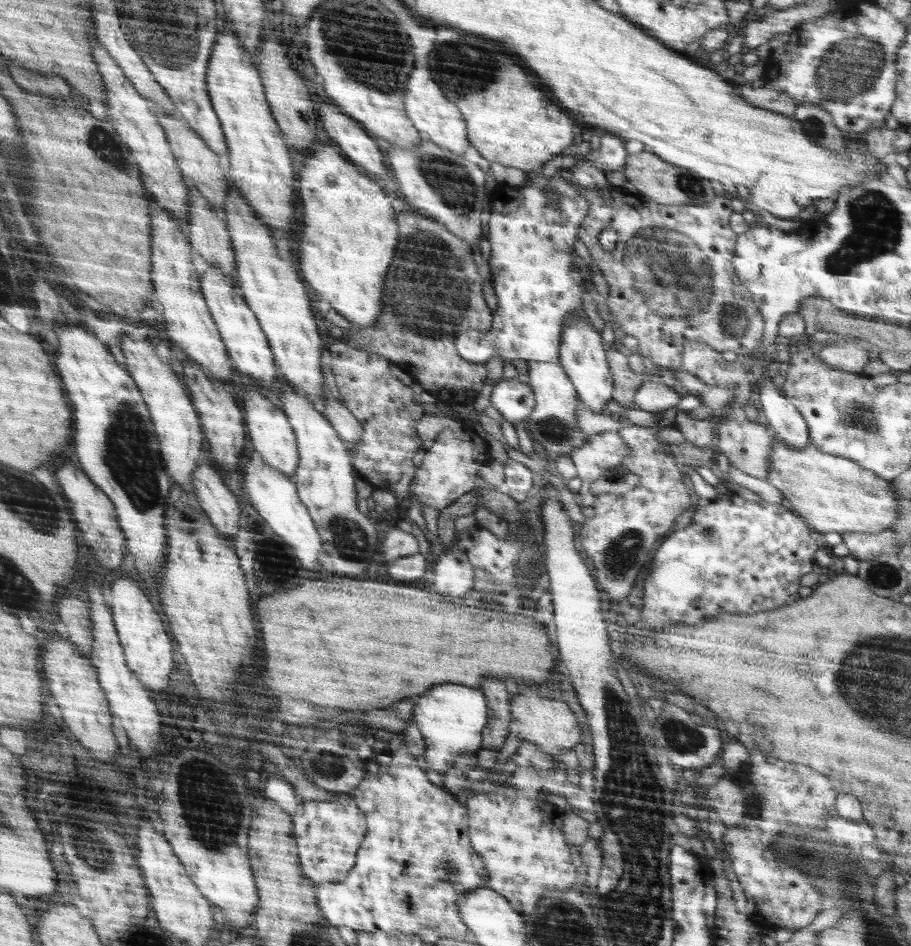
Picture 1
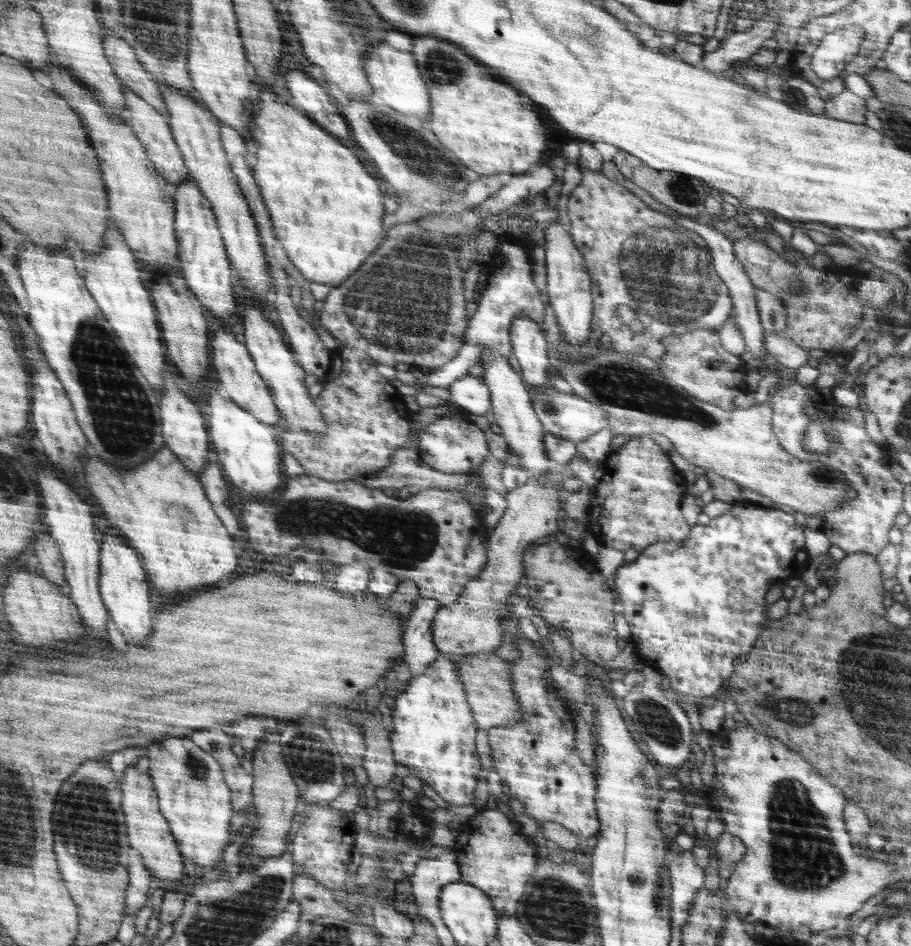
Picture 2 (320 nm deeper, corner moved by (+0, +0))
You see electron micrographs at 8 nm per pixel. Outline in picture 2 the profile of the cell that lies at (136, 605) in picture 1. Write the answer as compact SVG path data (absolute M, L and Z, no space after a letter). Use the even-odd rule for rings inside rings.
M101 532L101 574L99 586L101 597L105 599L106 606L110 606L110 616L126 636L134 644L140 644L152 632L152 616L150 616L150 590L144 574L144 564L134 548L126 546L120 536L112 532Z

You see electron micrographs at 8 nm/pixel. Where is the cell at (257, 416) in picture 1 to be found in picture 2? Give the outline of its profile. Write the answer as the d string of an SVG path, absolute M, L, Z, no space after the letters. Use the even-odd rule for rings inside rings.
M220 327L213 338L214 352L214 371L216 375L216 383L221 392L227 397L232 398L238 406L242 406L244 410L250 410L252 414L258 414L258 418L262 418L262 422L274 426L280 418L278 408L274 406L276 400L273 398L272 391L268 384L264 382L254 368L253 358L248 354L248 348L244 348L242 342L236 340L236 336L230 332L230 328Z

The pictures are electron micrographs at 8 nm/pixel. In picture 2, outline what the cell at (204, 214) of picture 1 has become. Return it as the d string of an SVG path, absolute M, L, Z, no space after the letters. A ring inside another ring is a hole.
M125 85L124 87L126 105L128 105L126 123L132 127L133 133L141 139L141 142L147 150L149 159L158 170L158 174L161 174L175 187L180 185L182 181L189 181L191 175L189 174L188 167L185 165L185 159L181 154L181 150L177 146L177 141L173 137L169 115L157 111L150 103L147 103L141 95L137 95L132 89Z

